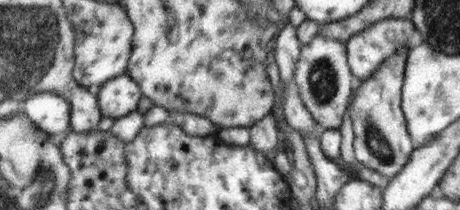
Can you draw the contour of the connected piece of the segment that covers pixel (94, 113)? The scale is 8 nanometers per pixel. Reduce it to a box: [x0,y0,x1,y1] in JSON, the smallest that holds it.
[70,85,101,133]

